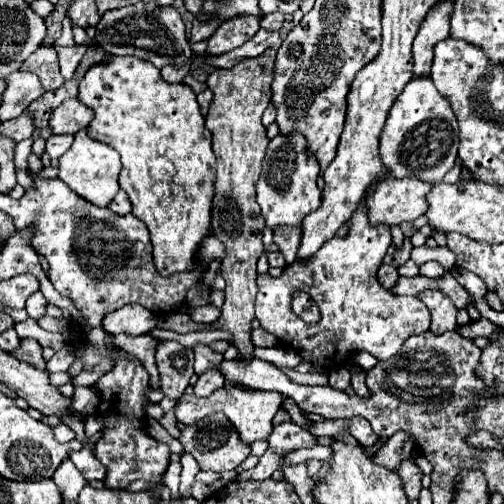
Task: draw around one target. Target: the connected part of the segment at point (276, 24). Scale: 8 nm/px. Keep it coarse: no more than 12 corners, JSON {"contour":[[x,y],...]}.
{"contour":[[268,13],[262,17],[260,27],[280,31],[284,23],[282,13]]}

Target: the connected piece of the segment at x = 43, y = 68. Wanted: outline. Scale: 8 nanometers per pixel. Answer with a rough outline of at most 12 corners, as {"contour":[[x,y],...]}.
{"contour":[[40,45],[20,70],[38,75],[46,91],[64,83],[58,51]]}

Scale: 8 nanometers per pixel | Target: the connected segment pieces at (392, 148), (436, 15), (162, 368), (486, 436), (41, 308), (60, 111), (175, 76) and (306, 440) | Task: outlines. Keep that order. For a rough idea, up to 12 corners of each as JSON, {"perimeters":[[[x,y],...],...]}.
{"perimeters":[[[432,79],[394,101],[380,157],[390,177],[440,183],[460,129]],[[452,3],[436,5],[412,47],[414,77],[428,77],[432,47],[446,39]],[[176,341],[156,349],[160,389],[180,399],[194,375],[194,351]],[[488,431],[470,435],[468,443],[478,449],[502,449]],[[40,291],[30,295],[26,311],[32,319],[46,313],[46,299]],[[66,99],[50,117],[54,135],[74,135],[92,121],[92,109]],[[164,67],[160,73],[168,83],[180,83],[188,67]],[[280,423],[268,437],[278,457],[318,445],[318,437],[296,423]]]}

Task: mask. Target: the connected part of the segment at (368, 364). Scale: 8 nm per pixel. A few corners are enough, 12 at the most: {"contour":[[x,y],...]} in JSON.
{"contour":[[366,351],[354,354],[354,362],[367,371],[378,360]]}

